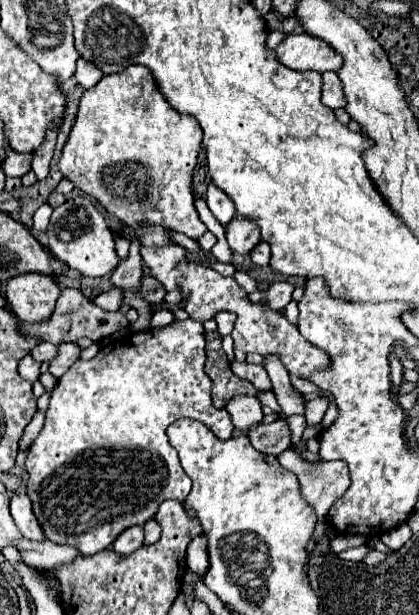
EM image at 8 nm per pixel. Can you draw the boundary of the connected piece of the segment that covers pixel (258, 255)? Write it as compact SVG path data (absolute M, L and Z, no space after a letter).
M260 242L252 252L250 258L256 266L268 266L270 264L270 246L266 242Z

